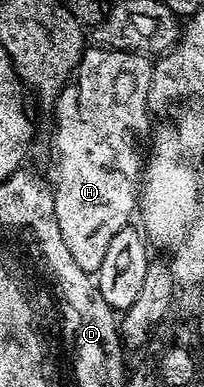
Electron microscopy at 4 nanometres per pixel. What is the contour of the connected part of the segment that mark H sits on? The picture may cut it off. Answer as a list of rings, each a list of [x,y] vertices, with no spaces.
[[[88,47],[74,76],[54,102],[56,126],[52,129],[52,166],[48,169],[46,181],[52,190],[62,239],[66,239],[66,247],[70,247],[70,255],[74,255],[78,267],[87,273],[95,274],[102,267],[102,258],[106,255],[106,247],[110,247],[110,239],[114,239],[114,235],[118,235],[118,231],[133,220],[138,205],[134,181],[132,185],[119,165],[124,157],[124,136],[131,129],[144,129],[148,125],[148,78],[151,75],[149,58],[139,52]]]

